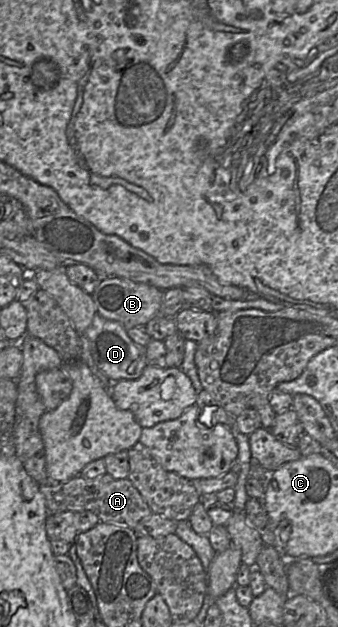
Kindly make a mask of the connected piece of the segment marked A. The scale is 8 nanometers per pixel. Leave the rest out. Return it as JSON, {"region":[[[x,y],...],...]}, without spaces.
{"region":[[[107,472],[95,478],[77,475],[63,482],[40,485],[40,492],[45,497],[48,514],[88,510],[94,512],[101,522],[134,529],[144,517],[153,513],[141,493],[127,477],[115,479]]]}

